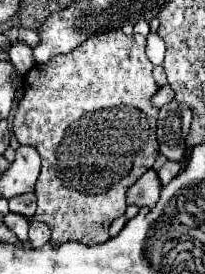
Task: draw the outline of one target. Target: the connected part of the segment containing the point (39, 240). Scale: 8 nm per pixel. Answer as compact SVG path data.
M30 219L30 245L32 247L42 247L48 241L50 241L50 229L48 229L48 225L40 223L36 219Z

